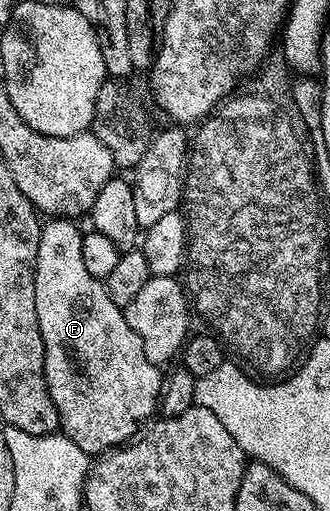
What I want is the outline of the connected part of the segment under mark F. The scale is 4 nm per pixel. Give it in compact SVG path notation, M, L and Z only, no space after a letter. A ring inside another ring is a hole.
M57 217L42 226L35 260L37 323L41 323L45 343L45 379L59 412L61 432L88 455L102 455L130 442L140 432L139 424L160 404L165 377L160 366L145 359L137 331L129 327L120 305L109 299L106 284L89 275L81 259L84 230L75 225L74 220Z

